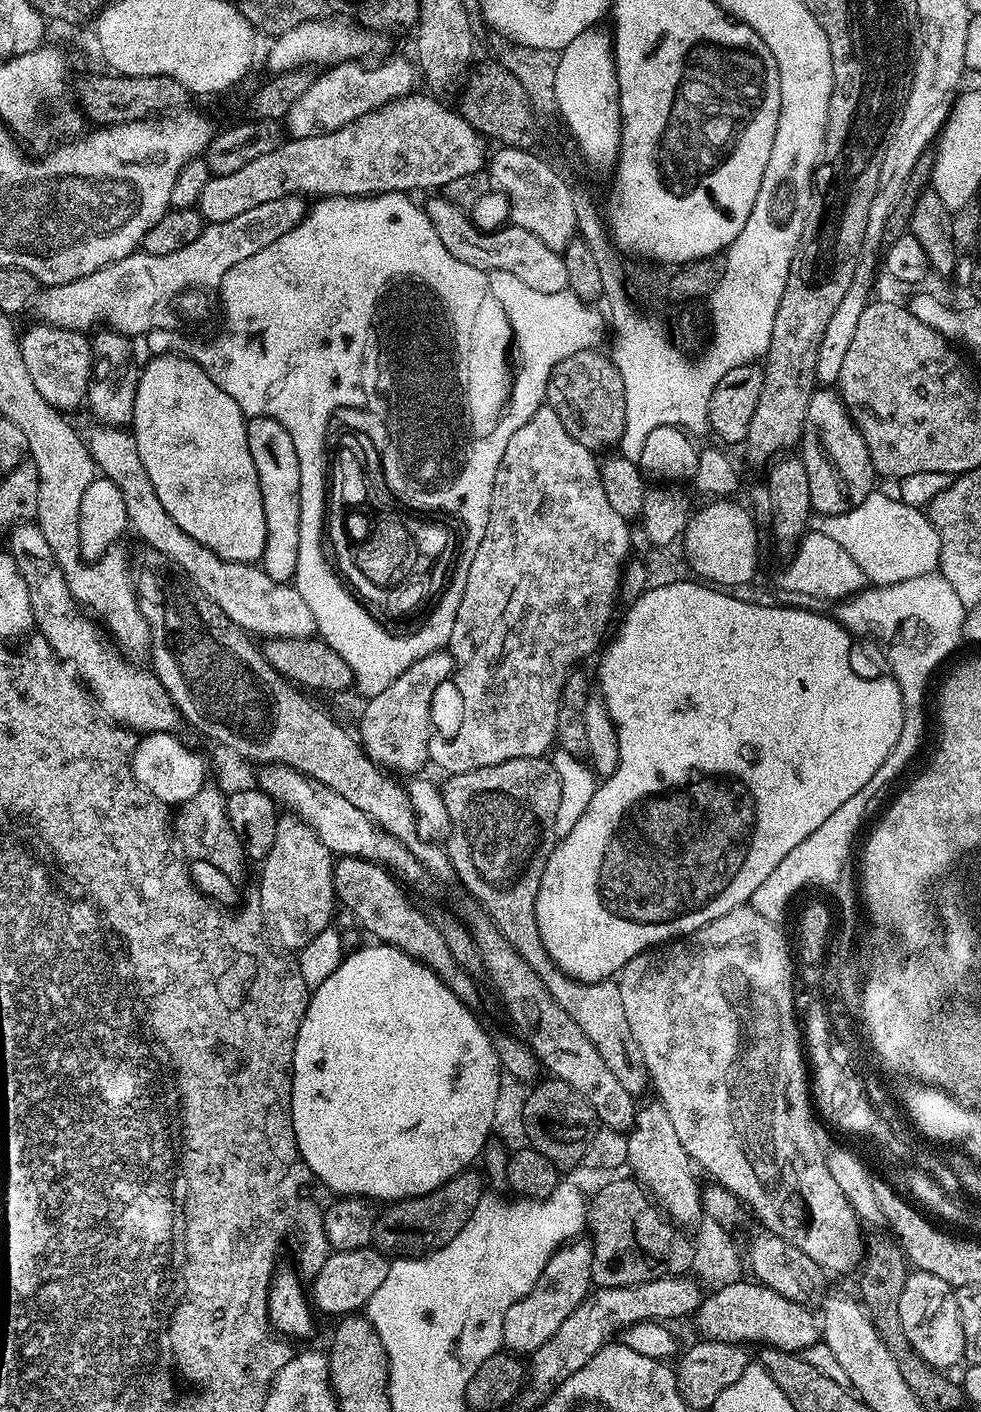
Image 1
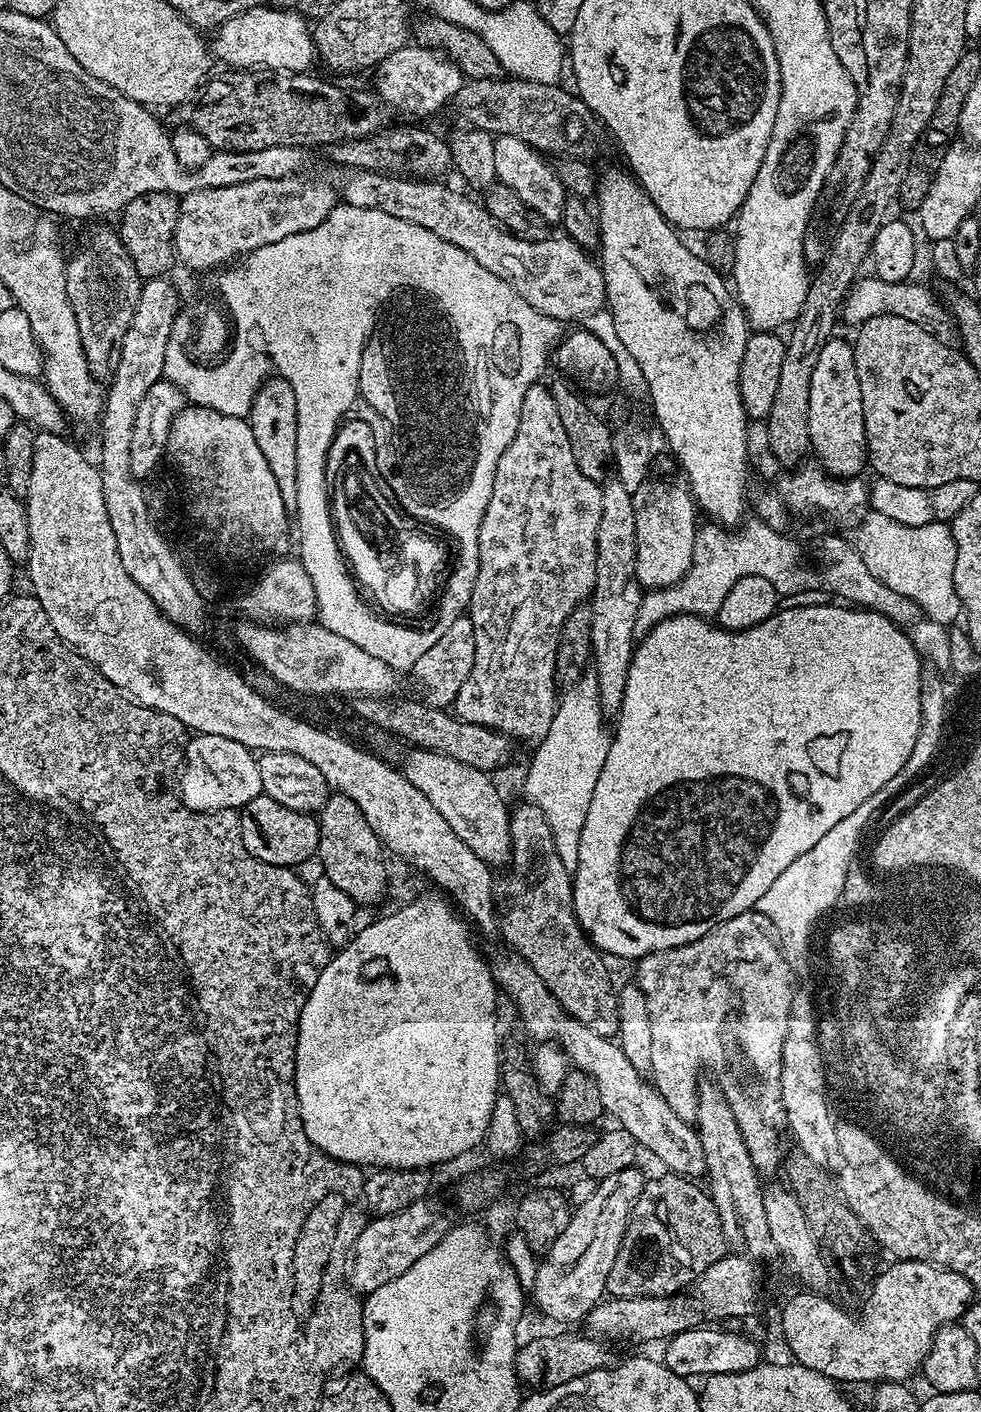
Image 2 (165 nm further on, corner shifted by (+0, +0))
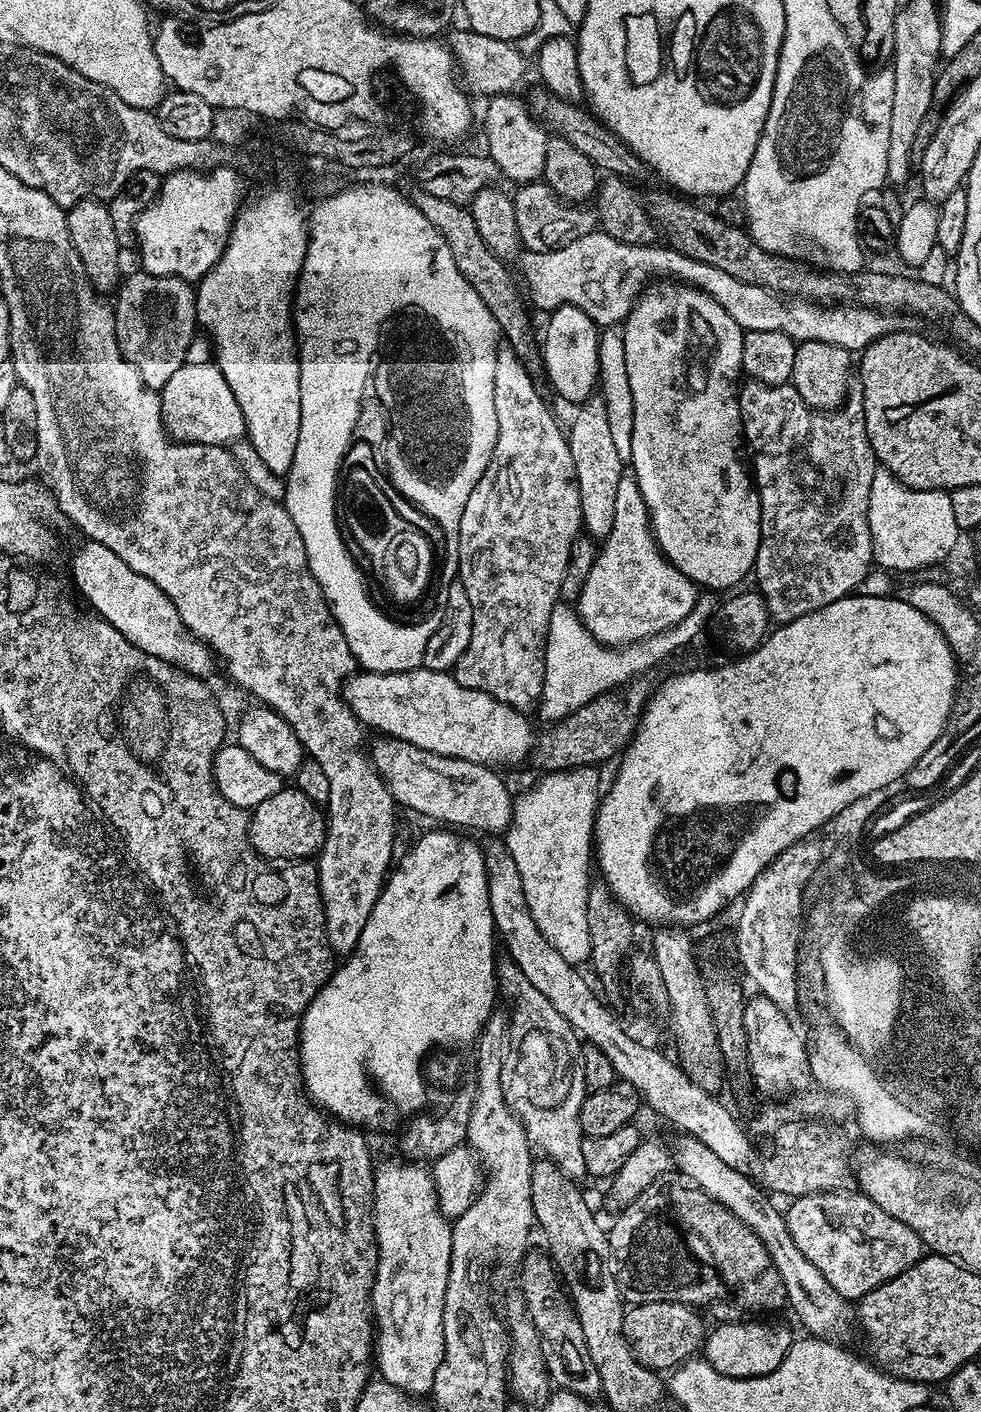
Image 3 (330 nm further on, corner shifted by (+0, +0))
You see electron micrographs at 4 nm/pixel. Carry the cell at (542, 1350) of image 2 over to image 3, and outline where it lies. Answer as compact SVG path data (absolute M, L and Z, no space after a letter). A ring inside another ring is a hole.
M650 1302L649 1304L631 1305L624 1313L624 1336L628 1345L632 1347L632 1353L641 1364L647 1368L657 1370L675 1369L685 1360L693 1359L701 1351L706 1339L706 1328L704 1330L705 1317L700 1317L695 1307L686 1304L675 1304L674 1302Z

